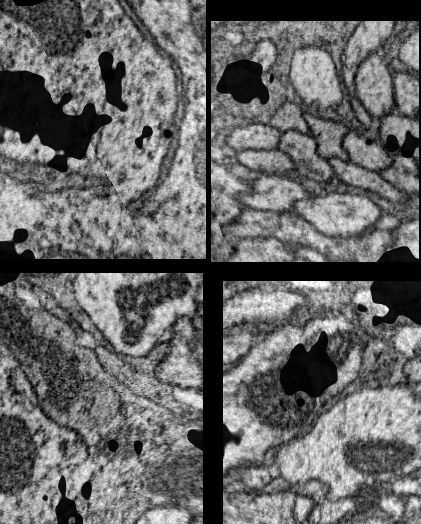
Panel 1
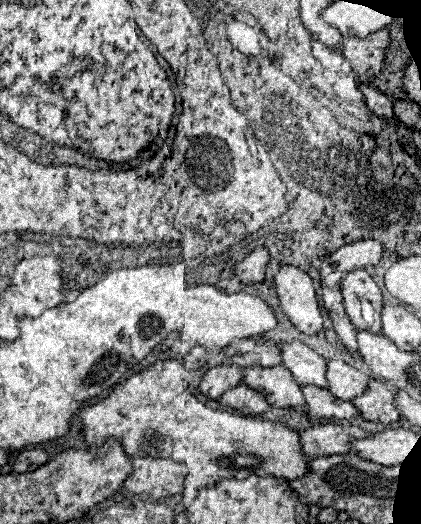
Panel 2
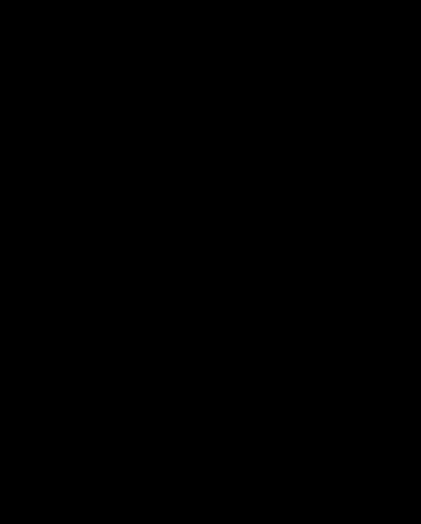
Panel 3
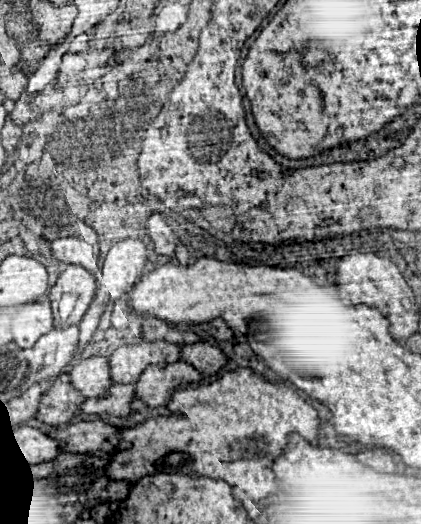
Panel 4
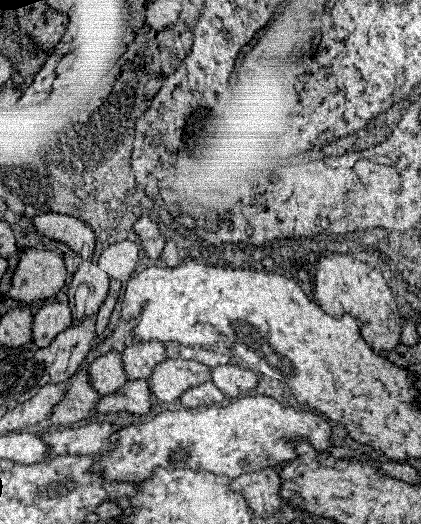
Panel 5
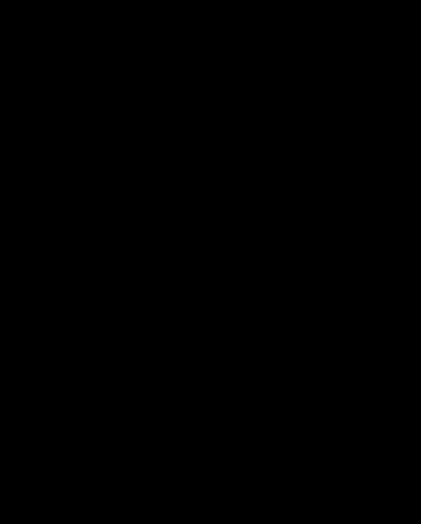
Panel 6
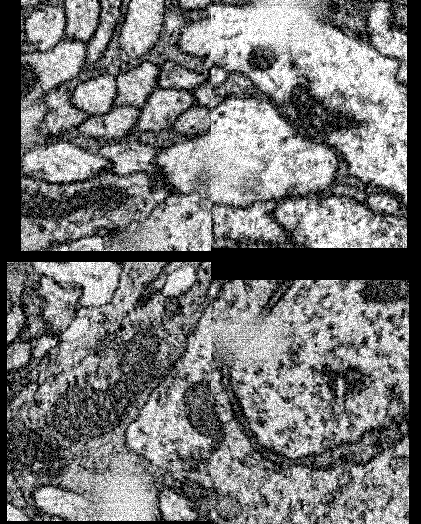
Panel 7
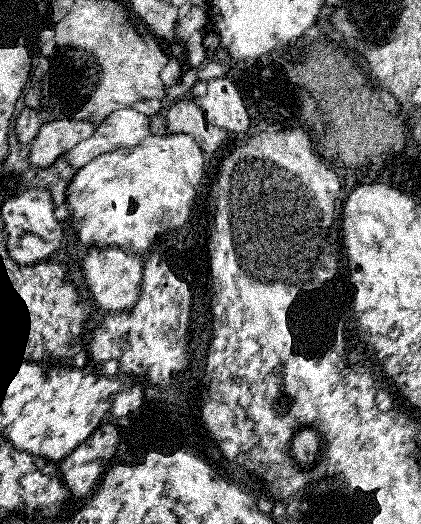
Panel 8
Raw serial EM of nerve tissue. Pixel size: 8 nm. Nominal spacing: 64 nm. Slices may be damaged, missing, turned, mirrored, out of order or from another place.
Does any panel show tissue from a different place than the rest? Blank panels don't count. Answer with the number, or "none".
8

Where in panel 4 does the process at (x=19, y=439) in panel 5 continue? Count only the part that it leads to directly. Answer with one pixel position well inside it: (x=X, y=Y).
(x=26, y=445)

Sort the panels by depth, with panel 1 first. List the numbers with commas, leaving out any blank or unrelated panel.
1, 7, 2, 4, 5

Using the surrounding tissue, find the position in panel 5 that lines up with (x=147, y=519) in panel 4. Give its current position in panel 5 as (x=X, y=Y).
(x=162, y=513)

